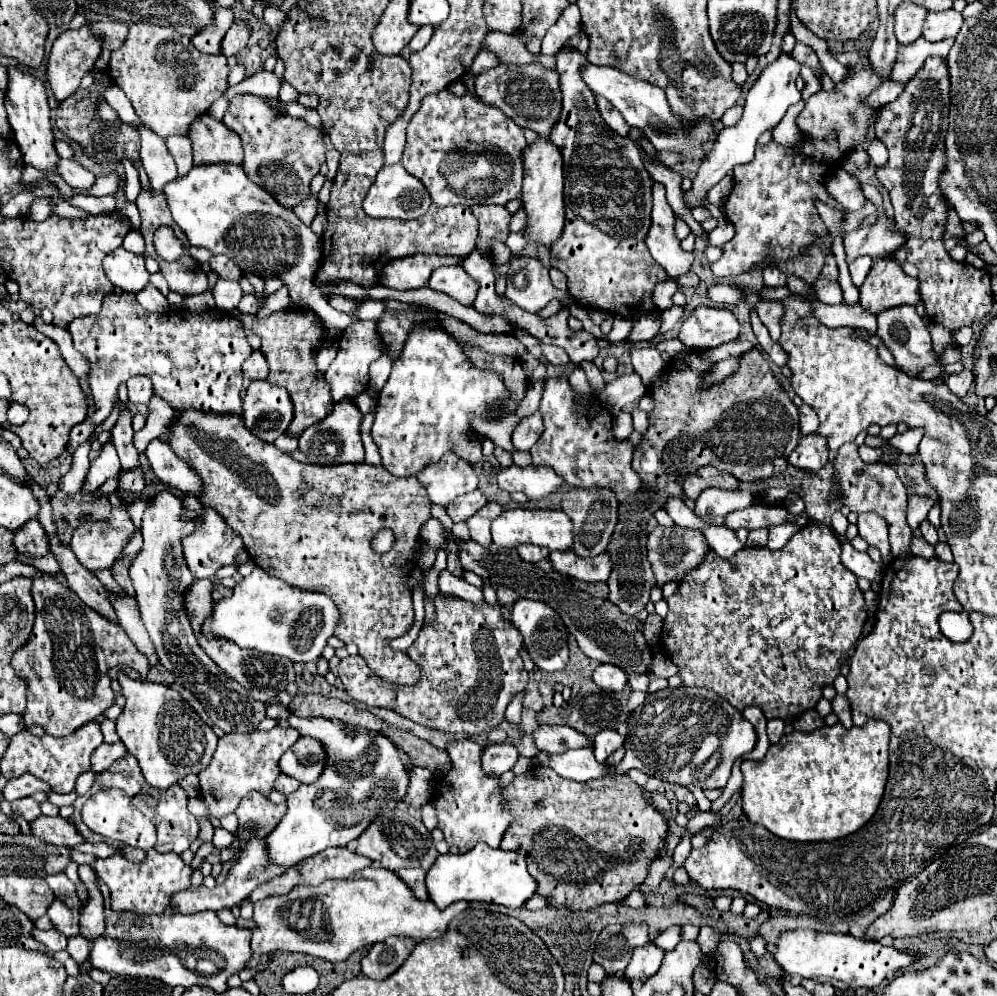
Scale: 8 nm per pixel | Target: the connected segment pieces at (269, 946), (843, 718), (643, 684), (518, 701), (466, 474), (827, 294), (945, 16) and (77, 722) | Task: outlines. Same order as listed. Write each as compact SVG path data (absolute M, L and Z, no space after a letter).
M363 868L345 880L327 880L319 886L297 886L279 896L255 902L253 912L253 958L249 968L259 964L263 952L303 952L329 962L343 962L355 950L369 948L391 936L409 936L417 942L439 938L447 924L467 908L467 902L455 902L439 910L431 900L417 900L401 878L385 868Z
M837 694L835 700L833 700L833 714L837 714L839 722L847 728L853 726L853 720L851 720L851 706L849 706L849 700L845 694Z
M629 674L627 684L631 686L631 690L641 690L641 692L645 692L647 686L649 686L649 678L647 678L647 674Z
M519 692L507 706L507 720L513 722L513 724L519 724L521 722L521 708L523 708L523 698L525 698L525 692Z
M445 454L439 462L421 470L417 480L425 486L429 500L443 508L455 498L477 488L477 474L473 466L463 462L463 458L455 458L455 454Z
M817 278L813 282L813 290L815 290L817 298L825 304L841 304L843 302L843 290L841 290L839 282L831 282L827 278Z
M955 10L947 12L929 12L923 22L921 36L929 42L939 42L945 38L955 38L963 26L963 16Z
M41 572L31 582L35 622L31 638L13 654L11 666L27 682L25 726L43 726L51 736L65 736L113 706L109 676L113 668L147 668L147 658L135 650L119 624L107 622L89 606L83 606L65 584L55 580L55 574Z

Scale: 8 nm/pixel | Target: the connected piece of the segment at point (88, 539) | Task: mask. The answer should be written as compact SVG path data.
M113 508L105 522L85 522L71 538L71 550L77 560L91 572L111 568L119 558L125 542L133 536L135 526L125 510Z

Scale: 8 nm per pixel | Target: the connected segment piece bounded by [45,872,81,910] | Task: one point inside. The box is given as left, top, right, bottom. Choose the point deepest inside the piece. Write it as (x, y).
(63, 888)

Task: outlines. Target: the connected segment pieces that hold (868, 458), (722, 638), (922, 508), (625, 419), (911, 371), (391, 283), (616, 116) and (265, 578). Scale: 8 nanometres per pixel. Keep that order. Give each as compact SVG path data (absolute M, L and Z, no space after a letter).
M861 444L861 446L859 446L859 456L861 456L861 460L863 460L863 462L867 462L867 464L877 462L881 454L883 454L883 450L881 450L881 448L869 448L869 446L865 446L865 444Z
M811 520L803 530L799 530L791 540L781 548L781 550L769 550L763 546L745 546L739 550L733 558L721 558L713 550L705 554L705 562L701 562L697 568L685 574L681 588L677 594L671 598L665 598L669 604L669 612L663 620L663 630L661 630L661 646L665 648L667 656L675 666L679 668L677 676L683 680L683 686L699 686L713 690L727 698L731 706L737 706L739 710L745 710L749 706L759 706L765 712L767 720L773 718L789 718L789 716L799 716L799 712L815 708L815 704L821 700L821 692L825 686L833 684L833 680L839 676L841 664L849 662L849 652L855 648L857 640L861 638L861 630L865 624L865 600L861 596L861 590L857 588L857 578L841 564L841 544L833 530L821 522Z
M909 496L909 508L907 508L907 522L911 528L917 528L925 518L927 512L931 510L931 506L935 504L935 500L931 496Z
M617 412L613 418L615 418L615 426L613 426L615 438L627 438L627 436L633 432L631 414L627 414L627 412Z
M897 306L893 310L883 310L877 316L877 322L879 322L879 332L877 334L883 340L883 344L891 350L891 354L895 358L895 368L903 370L911 378L915 378L915 376L919 378L919 374L927 366L937 364L937 354L933 352L927 324L921 320L921 316L915 312L913 306Z
M423 256L391 260L381 274L381 284L393 290L415 290L429 282L429 276L440 266L459 266L462 259L456 256Z
M597 98L597 108L611 130L615 130L617 134L623 134L623 136L629 134L631 128L627 126L627 122L623 122L623 116L619 114L619 110L615 110L615 106L611 106L611 102L607 102L605 98Z
M255 566L255 572L235 586L231 598L215 602L211 616L203 622L203 634L207 638L225 638L241 648L263 654L285 656L293 662L309 662L319 660L337 622L339 610L331 598L291 588L283 580L269 576L265 570Z

